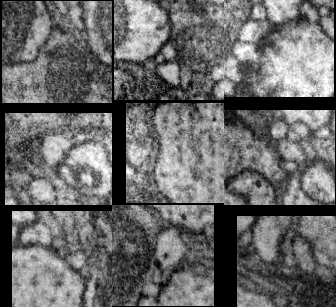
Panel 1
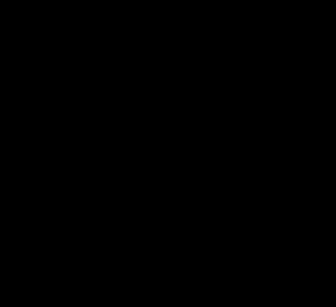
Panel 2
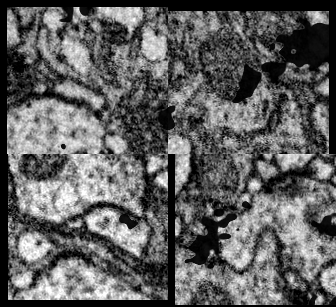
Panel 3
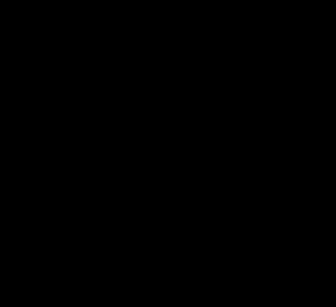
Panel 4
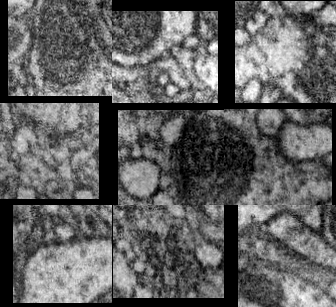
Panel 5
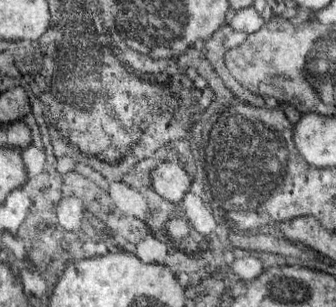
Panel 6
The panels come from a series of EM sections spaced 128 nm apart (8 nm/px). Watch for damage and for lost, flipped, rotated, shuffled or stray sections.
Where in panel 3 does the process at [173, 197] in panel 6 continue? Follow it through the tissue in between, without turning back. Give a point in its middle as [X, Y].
[116, 18]

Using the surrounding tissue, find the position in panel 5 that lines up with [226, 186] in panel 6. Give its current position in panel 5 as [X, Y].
[206, 190]

